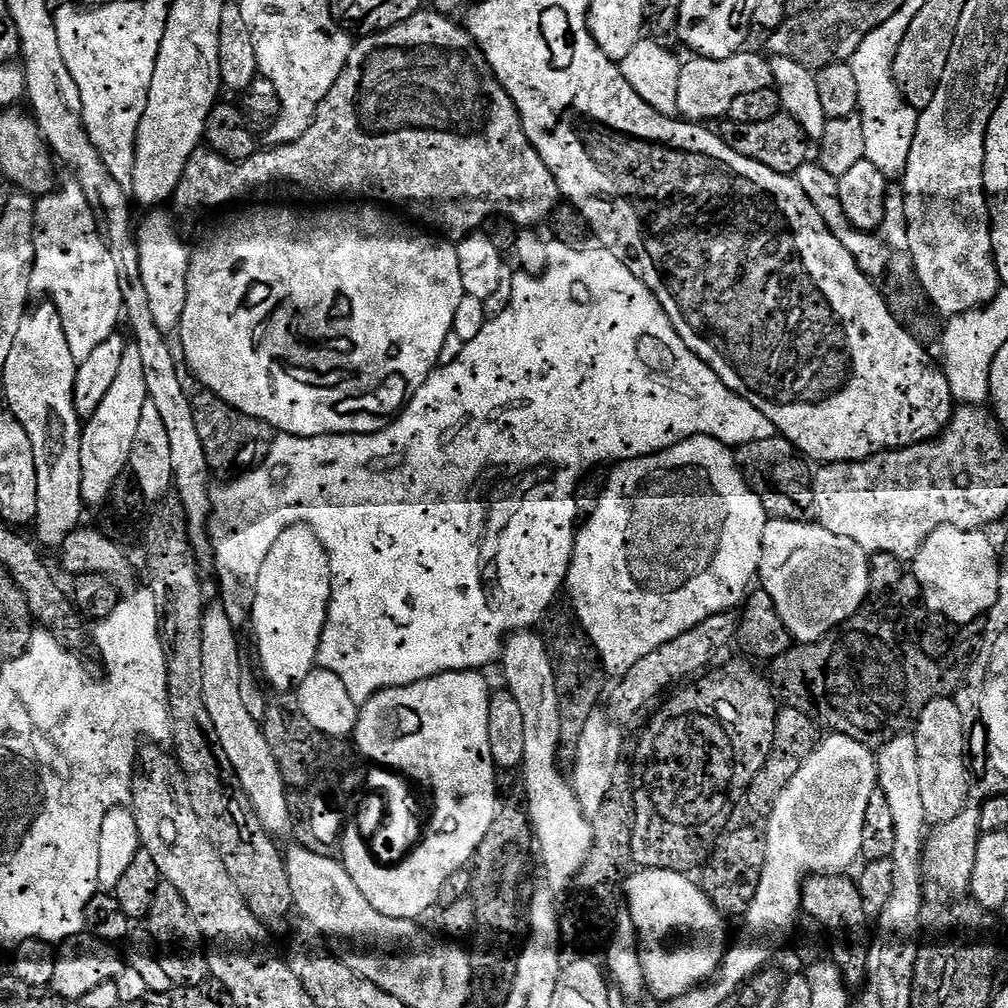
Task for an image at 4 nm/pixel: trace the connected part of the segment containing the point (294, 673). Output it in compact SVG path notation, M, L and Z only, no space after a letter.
M297 526L278 534L274 546L270 546L270 554L266 554L266 562L258 570L256 596L250 602L250 608L260 612L260 620L254 621L252 628L260 651L258 668L262 676L264 671L265 681L268 679L276 688L291 689L317 667L316 652L320 649L331 601L328 555L311 528Z

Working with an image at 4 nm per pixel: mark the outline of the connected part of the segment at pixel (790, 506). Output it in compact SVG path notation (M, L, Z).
M777 434L770 438L755 440L749 444L739 445L735 449L736 465L740 468L740 473L744 475L745 482L754 490L754 494L762 502L762 506L768 512L769 517L777 520L803 520L807 521L813 515L812 510L812 477L813 473L808 472L809 461L802 453L785 440L783 436Z

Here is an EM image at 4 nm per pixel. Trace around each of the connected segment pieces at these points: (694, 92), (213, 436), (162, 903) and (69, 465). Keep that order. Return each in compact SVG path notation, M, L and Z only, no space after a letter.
M741 50L721 60L692 58L689 64L685 63L678 78L677 113L693 122L716 122L727 117L730 102L734 102L734 98L755 92L767 93L767 88L771 89L774 84L771 63L767 59L764 61L758 53L748 51Z
M200 390L197 396L195 393L191 397L191 402L194 426L198 426L198 438L202 442L202 450L206 450L209 462L237 460L240 464L248 464L244 466L252 466L268 457L268 450L274 439L274 430L269 424L242 414L237 408L207 390Z
M162 882L158 886L154 894L154 906L150 906L146 917L146 928L151 933L151 941L158 953L159 971L172 983L169 985L176 988L199 988L209 979L206 944L201 937L200 927L182 894L178 894L172 884Z
M43 302L33 307L22 318L18 334L14 334L14 346L10 346L10 358L6 358L6 370L2 373L4 396L8 399L7 411L11 412L26 430L30 447L34 449L34 470L38 470L38 510L34 521L37 541L43 546L59 547L64 540L81 527L80 515L86 511L82 496L82 418L74 406L74 382L78 363L70 352L63 329L62 318L51 302Z

